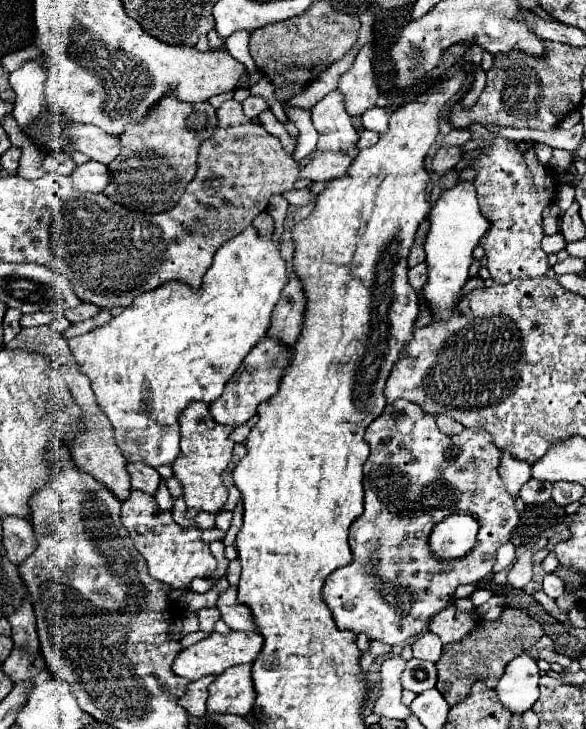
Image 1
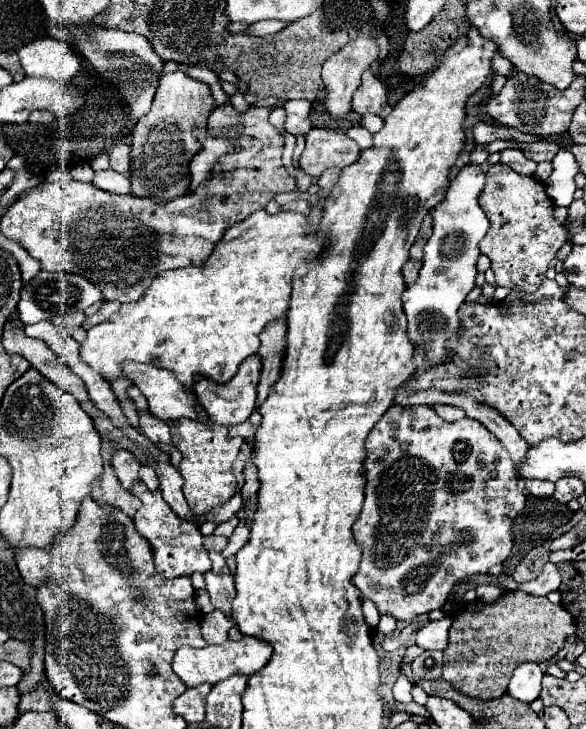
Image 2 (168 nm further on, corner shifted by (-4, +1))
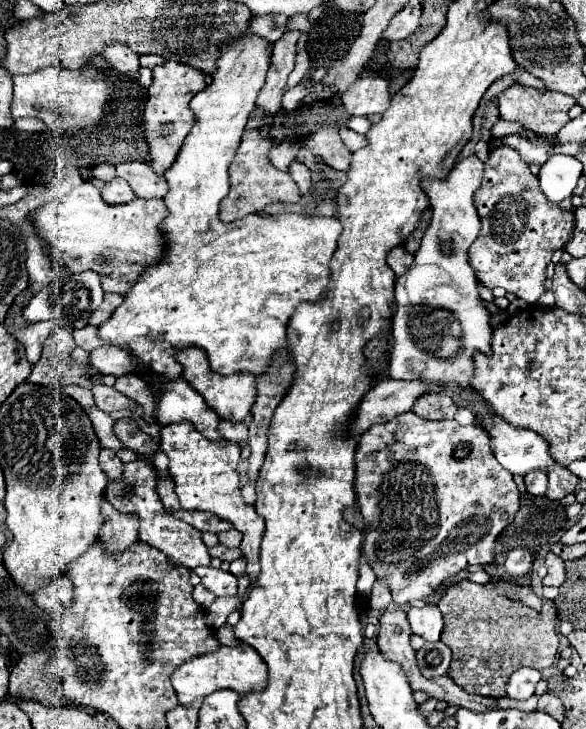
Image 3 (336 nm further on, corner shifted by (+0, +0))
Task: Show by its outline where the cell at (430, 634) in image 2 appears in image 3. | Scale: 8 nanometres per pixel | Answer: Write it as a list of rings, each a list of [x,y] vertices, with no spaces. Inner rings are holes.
[[[426,604],[424,608],[410,608],[408,622],[414,634],[422,636],[426,642],[438,642],[442,632],[442,614],[436,604]]]

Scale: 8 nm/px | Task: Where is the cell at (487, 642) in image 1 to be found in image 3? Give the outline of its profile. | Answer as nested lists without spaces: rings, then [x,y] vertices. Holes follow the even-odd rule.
[[[460,580],[458,584],[450,586],[446,590],[446,594],[438,600],[438,608],[444,616],[442,642],[448,644],[454,654],[448,676],[470,694],[500,698],[500,696],[504,696],[506,682],[514,670],[518,670],[522,666],[544,670],[556,662],[558,632],[556,632],[556,606],[552,600],[544,600],[542,610],[536,612],[530,606],[512,604],[508,598],[496,594],[492,586],[480,586],[480,584],[474,584],[468,580]]]

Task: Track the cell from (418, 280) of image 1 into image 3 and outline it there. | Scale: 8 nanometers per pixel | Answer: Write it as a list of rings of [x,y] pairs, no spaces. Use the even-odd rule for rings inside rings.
[[[398,246],[398,248],[392,248],[390,252],[388,252],[388,266],[392,268],[392,272],[396,274],[396,276],[402,276],[410,266],[412,266],[412,260],[414,260],[414,256],[410,254],[410,252],[406,252],[404,250],[404,246]]]

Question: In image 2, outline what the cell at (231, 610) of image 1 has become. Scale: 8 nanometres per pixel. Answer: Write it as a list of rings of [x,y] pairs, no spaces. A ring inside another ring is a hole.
[[[204,573],[206,579],[206,589],[210,593],[210,601],[214,605],[214,609],[220,609],[226,613],[226,617],[230,619],[230,597],[236,595],[234,591],[234,577],[232,575],[222,575],[222,573]]]

